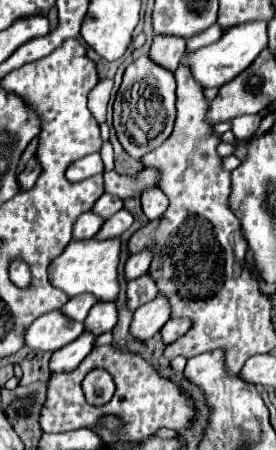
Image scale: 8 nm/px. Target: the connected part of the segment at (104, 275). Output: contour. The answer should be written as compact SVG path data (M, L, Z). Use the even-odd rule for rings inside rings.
M119 239L71 241L65 247L65 251L49 265L51 285L65 291L65 295L69 297L75 297L79 293L91 293L97 297L97 301L115 301L119 293L119 283L117 283L119 249L121 249Z

